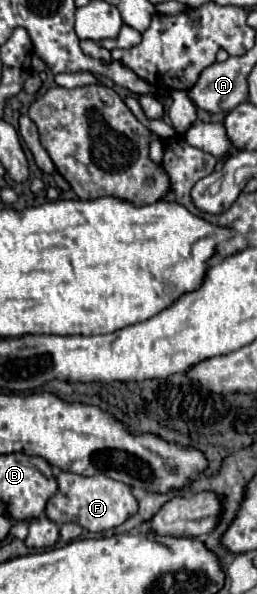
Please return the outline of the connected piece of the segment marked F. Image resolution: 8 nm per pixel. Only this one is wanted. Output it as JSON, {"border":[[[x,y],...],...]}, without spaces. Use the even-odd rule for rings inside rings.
{"border":[[[58,473],[56,483],[58,483],[58,491],[54,497],[48,499],[44,509],[48,519],[52,517],[56,525],[64,525],[66,521],[72,521],[84,527],[86,531],[98,533],[98,531],[108,531],[112,527],[122,525],[130,515],[138,511],[138,501],[134,499],[130,487],[110,477],[104,477],[104,475],[84,477],[76,473]]]}

